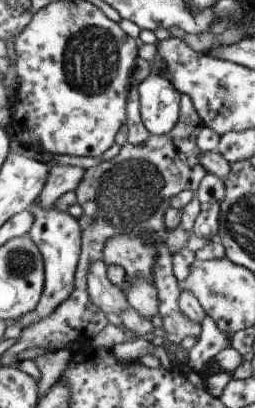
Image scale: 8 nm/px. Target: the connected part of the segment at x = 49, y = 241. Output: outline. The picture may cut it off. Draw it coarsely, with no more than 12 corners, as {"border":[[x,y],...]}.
{"border":[[40,196],[29,235],[44,255],[45,289],[19,320],[44,320],[73,289],[80,227],[67,212],[45,212]]}

